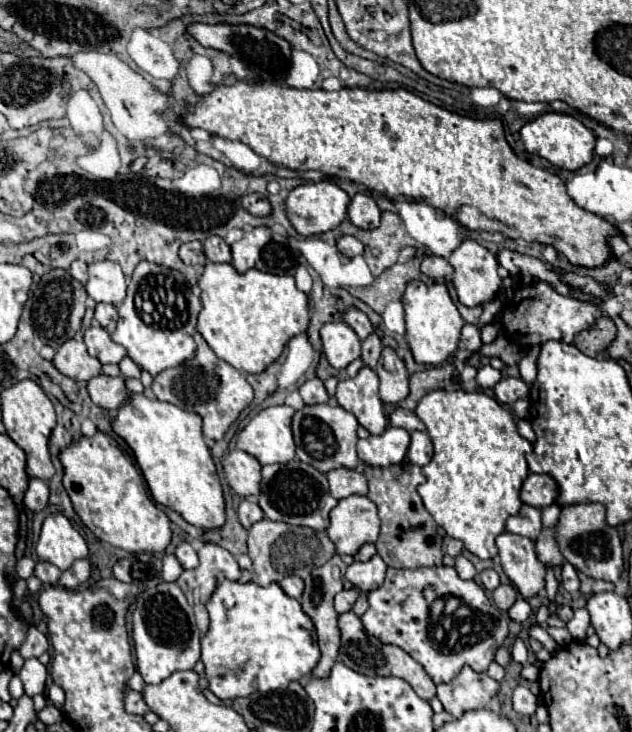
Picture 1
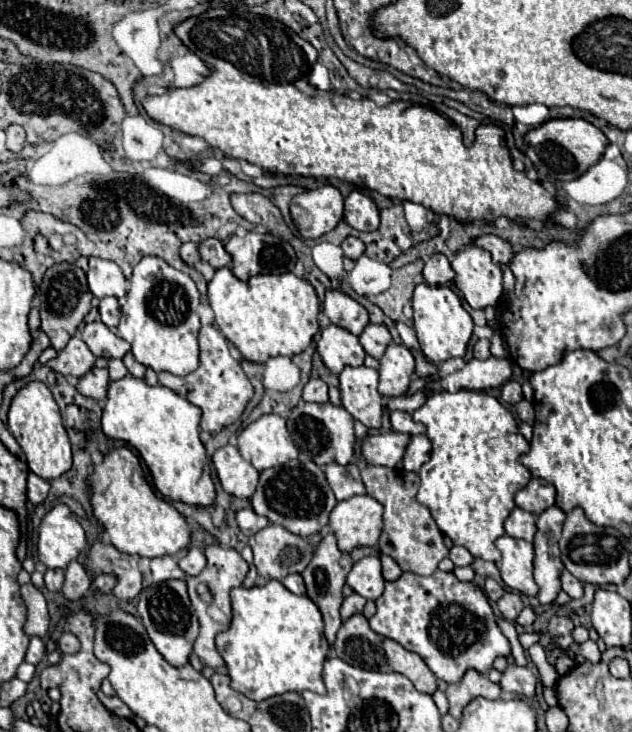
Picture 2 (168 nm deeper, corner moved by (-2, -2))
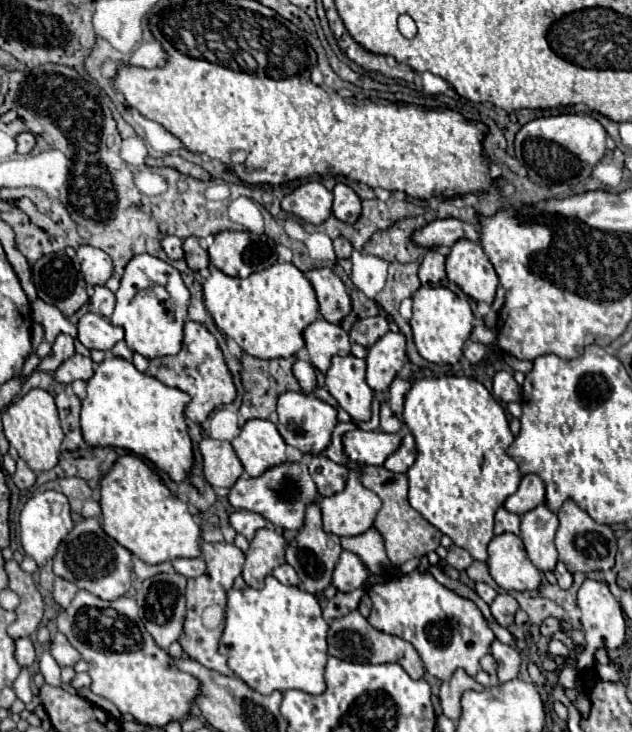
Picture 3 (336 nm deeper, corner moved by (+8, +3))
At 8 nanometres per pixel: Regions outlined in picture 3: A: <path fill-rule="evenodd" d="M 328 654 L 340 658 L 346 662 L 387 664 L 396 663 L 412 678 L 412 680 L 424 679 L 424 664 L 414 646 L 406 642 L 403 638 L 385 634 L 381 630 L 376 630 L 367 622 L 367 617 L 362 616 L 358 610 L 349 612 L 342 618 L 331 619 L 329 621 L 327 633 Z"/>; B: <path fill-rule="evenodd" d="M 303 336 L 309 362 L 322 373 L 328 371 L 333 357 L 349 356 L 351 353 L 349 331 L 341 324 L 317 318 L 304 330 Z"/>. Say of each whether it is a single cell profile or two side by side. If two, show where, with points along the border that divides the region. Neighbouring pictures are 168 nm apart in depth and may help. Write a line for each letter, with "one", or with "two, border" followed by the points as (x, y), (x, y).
A: one
B: one

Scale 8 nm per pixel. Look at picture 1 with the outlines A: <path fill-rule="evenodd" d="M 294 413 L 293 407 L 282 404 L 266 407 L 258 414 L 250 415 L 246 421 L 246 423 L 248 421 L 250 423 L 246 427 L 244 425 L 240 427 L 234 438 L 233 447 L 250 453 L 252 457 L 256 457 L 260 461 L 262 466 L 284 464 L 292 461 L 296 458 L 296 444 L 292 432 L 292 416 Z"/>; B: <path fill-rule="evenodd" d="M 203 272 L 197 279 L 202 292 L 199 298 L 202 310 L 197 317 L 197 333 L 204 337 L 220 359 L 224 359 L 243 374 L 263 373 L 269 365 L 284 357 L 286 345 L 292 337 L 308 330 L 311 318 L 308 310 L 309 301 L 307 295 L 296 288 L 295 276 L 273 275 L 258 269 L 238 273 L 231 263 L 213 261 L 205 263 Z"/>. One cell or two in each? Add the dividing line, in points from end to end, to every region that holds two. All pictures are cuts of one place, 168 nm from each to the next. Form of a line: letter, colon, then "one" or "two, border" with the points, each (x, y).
A: one
B: one

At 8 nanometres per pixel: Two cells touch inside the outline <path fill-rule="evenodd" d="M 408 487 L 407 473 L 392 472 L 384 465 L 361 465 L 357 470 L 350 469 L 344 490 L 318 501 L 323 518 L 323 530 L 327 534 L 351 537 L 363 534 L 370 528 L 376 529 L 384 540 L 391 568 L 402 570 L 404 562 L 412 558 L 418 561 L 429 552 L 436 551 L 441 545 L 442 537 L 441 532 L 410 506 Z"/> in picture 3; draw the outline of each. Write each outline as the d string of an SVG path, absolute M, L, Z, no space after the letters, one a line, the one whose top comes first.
M361 465L357 470L361 484L375 492L382 501L382 507L376 515L373 528L382 535L391 568L402 570L404 562L408 562L412 558L415 558L414 561L418 561L418 559L427 556L429 552L436 551L436 548L441 545L442 534L425 520L420 512L410 506L407 473L392 472L384 465Z
M350 469L346 487L338 494L320 498L318 501L323 518L323 530L327 534L334 534L339 537L351 537L363 534L373 528L376 515L382 507L382 501L375 492L366 488L359 480L359 473L356 469Z

